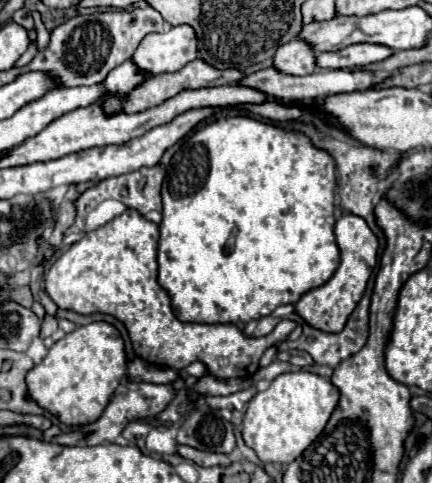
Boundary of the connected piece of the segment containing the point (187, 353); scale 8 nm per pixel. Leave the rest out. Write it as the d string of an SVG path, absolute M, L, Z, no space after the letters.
M126 208L108 224L86 232L84 238L52 262L46 272L48 296L64 310L116 316L126 324L136 356L150 364L182 370L200 360L216 378L252 378L258 370L262 352L278 340L286 340L296 328L296 322L284 318L272 334L260 338L246 336L236 324L180 322L170 306L168 292L158 284L158 236L158 226L154 222Z

